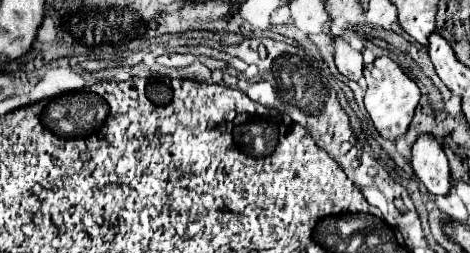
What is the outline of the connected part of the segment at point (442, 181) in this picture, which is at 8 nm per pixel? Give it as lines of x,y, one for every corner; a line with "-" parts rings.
424,134
412,146
412,168
430,194
446,196
452,186
448,158
434,136

